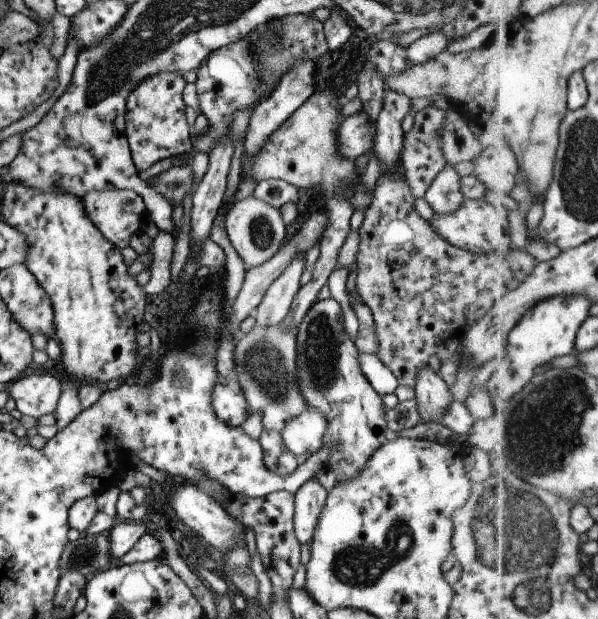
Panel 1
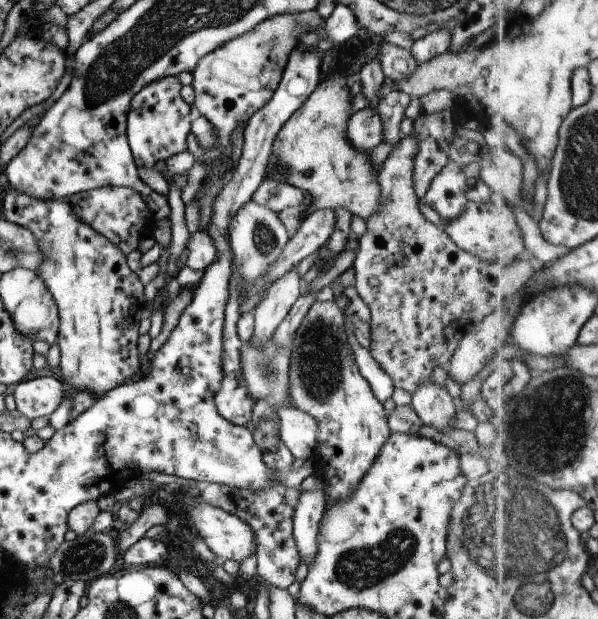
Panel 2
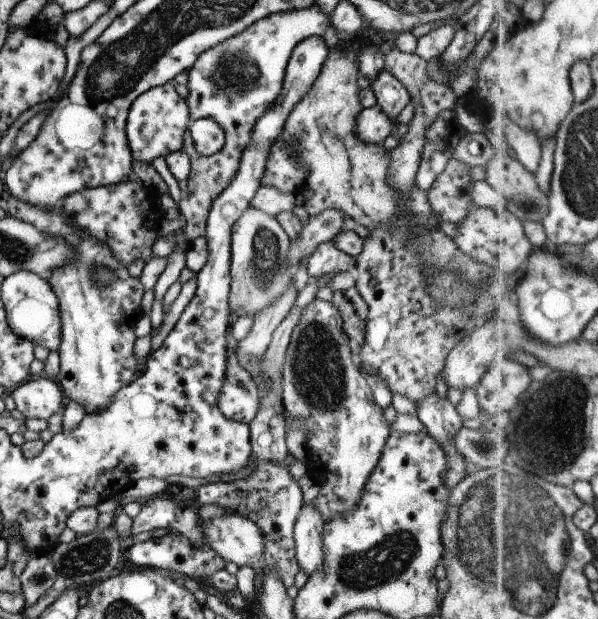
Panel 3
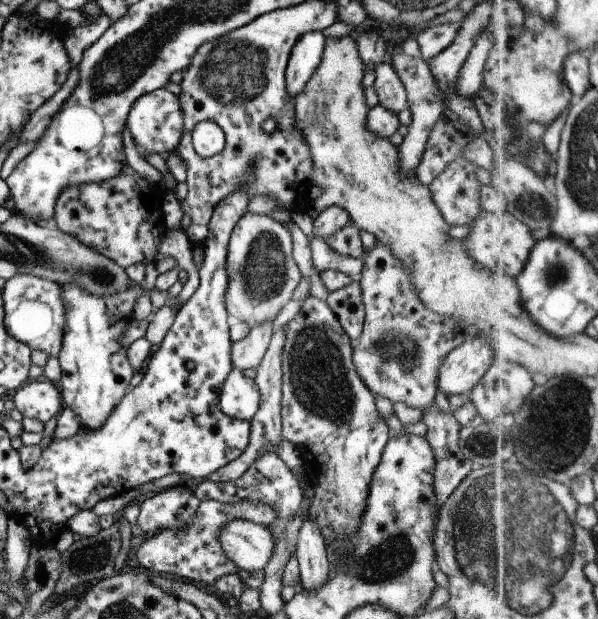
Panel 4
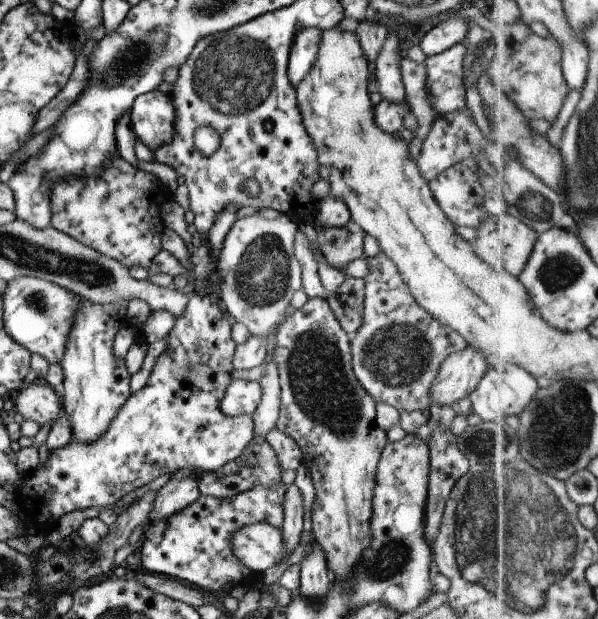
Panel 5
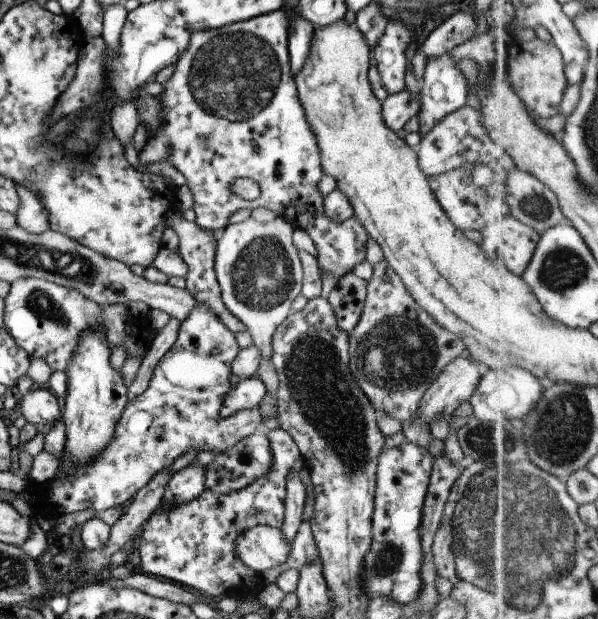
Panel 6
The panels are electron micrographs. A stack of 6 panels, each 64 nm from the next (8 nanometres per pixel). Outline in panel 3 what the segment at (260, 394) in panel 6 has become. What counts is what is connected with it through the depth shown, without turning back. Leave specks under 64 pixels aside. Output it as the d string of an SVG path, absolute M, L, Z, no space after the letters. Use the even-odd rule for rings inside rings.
M232 322L228 325L228 364L226 376L218 395L218 408L230 420L249 424L259 410L259 390L249 371L238 364L238 342L232 336Z

